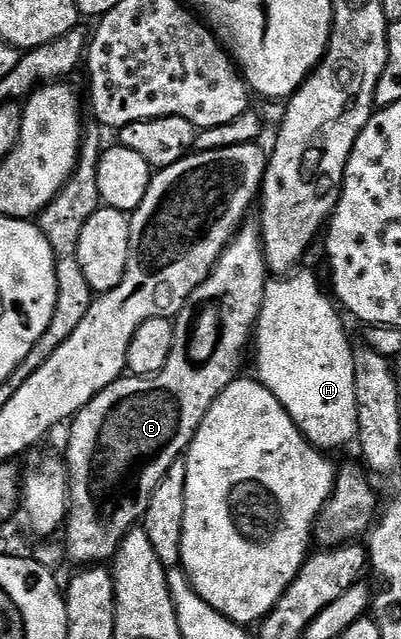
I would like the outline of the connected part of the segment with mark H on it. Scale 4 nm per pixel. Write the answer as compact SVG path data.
M294 272L284 279L274 280L266 288L261 318L257 321L255 330L255 377L267 387L267 391L271 391L271 395L275 395L275 399L279 399L287 415L291 415L298 431L307 438L310 445L322 451L341 449L348 441L356 442L359 437L355 349L349 346L349 337L345 334L344 323L341 322L342 314L331 300L330 294L321 290L315 274L299 272Z

